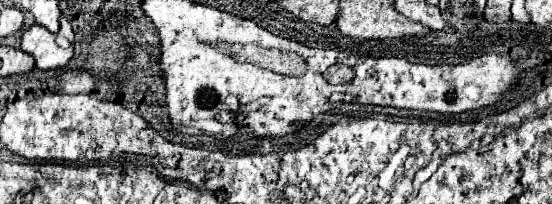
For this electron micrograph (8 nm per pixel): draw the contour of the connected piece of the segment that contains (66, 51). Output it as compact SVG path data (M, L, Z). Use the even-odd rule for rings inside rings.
M62 17L58 33L50 33L36 23L30 29L26 29L20 39L20 49L34 57L38 69L48 71L48 69L58 69L72 59L72 41L74 41L74 31L72 31L68 19ZM58 37L68 39L70 45L68 47L58 45L58 41L56 41Z

